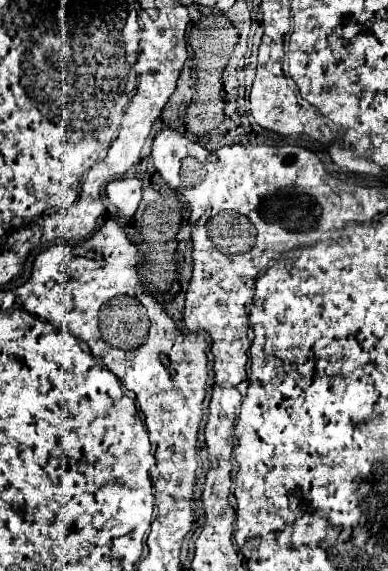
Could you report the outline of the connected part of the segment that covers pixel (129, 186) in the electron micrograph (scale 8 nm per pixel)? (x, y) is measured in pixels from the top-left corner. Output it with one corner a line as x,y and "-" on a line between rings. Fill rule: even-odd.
120,179
120,181
112,181
106,187
106,195
108,201
116,207
118,217
122,217
124,221
130,221
134,211
138,209
140,203
140,189
142,183
138,179

